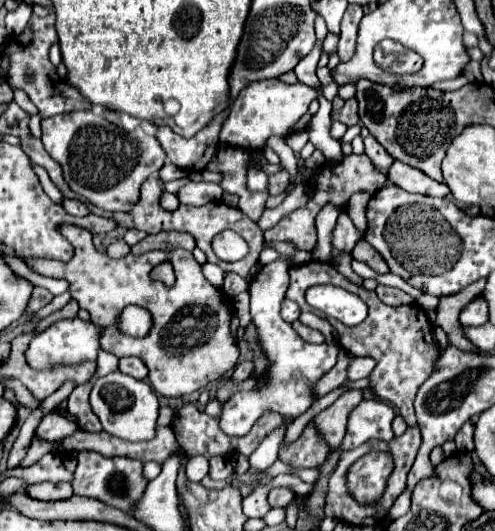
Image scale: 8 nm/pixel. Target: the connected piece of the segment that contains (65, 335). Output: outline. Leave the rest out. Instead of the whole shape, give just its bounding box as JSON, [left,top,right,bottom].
[26,317,100,369]

